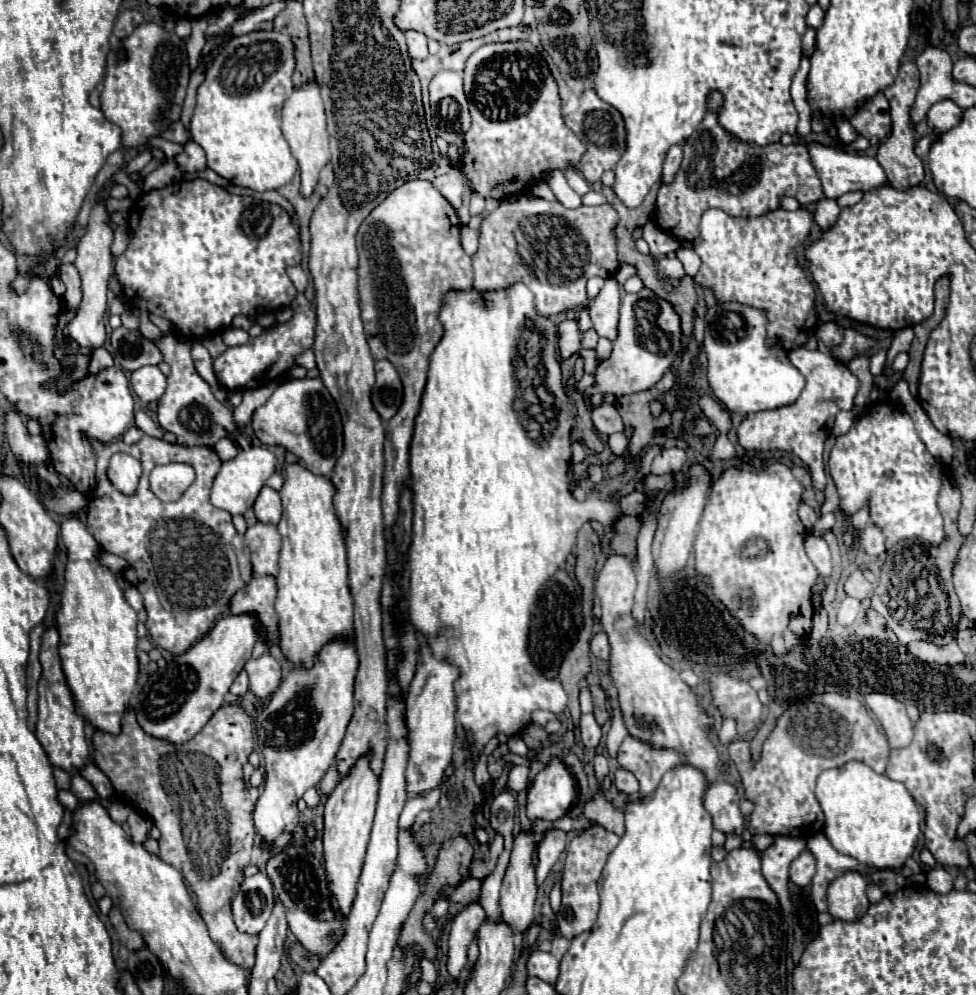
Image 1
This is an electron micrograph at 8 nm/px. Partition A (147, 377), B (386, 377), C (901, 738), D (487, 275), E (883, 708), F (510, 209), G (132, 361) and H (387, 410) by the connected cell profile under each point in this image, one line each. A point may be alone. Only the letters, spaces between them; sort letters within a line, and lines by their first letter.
A
B H
C E
D F
G

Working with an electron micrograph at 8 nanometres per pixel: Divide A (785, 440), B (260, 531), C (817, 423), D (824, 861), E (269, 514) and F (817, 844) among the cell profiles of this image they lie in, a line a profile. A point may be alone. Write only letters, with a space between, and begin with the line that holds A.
A C
B
D F
E

